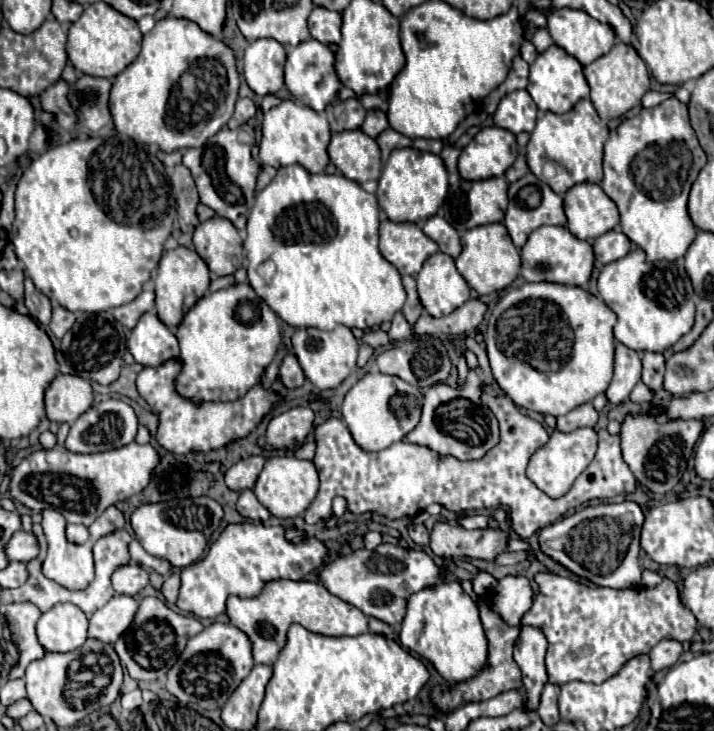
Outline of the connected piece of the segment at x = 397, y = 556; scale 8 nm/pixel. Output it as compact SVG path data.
M380 544L374 550L362 548L348 556L340 556L318 570L318 580L334 596L354 604L366 616L386 624L398 624L406 612L406 598L440 580L440 568L424 550L406 550L392 544Z

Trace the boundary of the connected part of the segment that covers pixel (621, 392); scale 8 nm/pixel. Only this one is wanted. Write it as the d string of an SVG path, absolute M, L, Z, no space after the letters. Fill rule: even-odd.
M616 342L616 356L614 356L614 376L612 382L606 390L606 396L612 404L620 404L624 402L632 388L640 382L640 372L642 372L642 364L640 364L640 354L636 350L626 348L624 344Z

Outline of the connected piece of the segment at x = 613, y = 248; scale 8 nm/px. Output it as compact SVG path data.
M610 230L602 236L598 236L592 244L594 248L594 256L596 256L596 262L600 264L610 264L614 260L620 260L622 256L626 256L626 252L630 252L632 244L630 240L618 232L618 230Z

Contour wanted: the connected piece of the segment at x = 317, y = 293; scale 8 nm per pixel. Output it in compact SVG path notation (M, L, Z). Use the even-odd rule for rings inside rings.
M290 164L286 168L280 168L276 178L264 188L258 192L256 196L256 204L248 216L248 236L244 240L244 250L246 250L246 258L248 258L248 280L250 280L250 286L254 288L254 292L266 300L266 304L290 326L294 328L318 328L318 330L332 330L336 324L344 324L348 328L374 328L374 326L380 326L382 322L390 322L392 316L402 308L404 300L406 300L406 292L404 292L404 286L402 284L401 275L378 250L378 226L380 226L380 212L378 212L378 202L376 202L376 196L374 194L368 194L364 188L360 188L360 184L344 178L342 174L310 174L306 172L306 168L302 168L300 164ZM266 260L272 260L276 264L276 274L266 280L258 274L258 266Z

